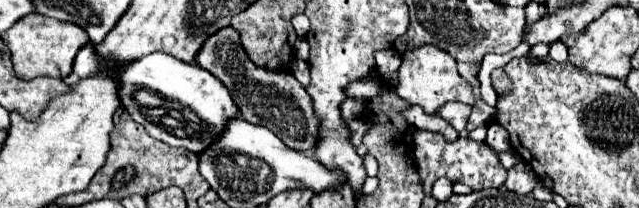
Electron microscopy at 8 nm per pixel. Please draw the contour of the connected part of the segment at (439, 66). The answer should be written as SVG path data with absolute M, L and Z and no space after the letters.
M423 45L419 49L403 53L403 61L397 73L399 73L399 85L395 87L395 93L407 103L421 105L423 111L429 115L437 115L443 103L449 103L449 101L473 103L471 85L467 85L465 79L457 73L455 59L447 57L447 53L437 49L435 45Z

